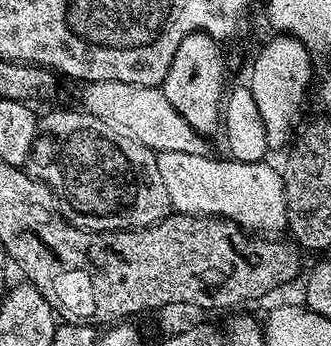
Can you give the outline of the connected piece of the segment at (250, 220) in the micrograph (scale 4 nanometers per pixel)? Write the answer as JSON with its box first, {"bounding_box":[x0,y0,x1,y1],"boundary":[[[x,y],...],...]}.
{"bounding_box":[157,151,287,236],"boundary":[[[157,151],[160,180],[168,188],[168,200],[171,207],[180,214],[209,214],[215,218],[226,218],[247,232],[258,236],[278,236],[287,229],[285,210],[285,186],[282,175],[277,169],[269,166],[269,161],[236,162],[210,158],[206,154],[189,154],[188,152]]]}

